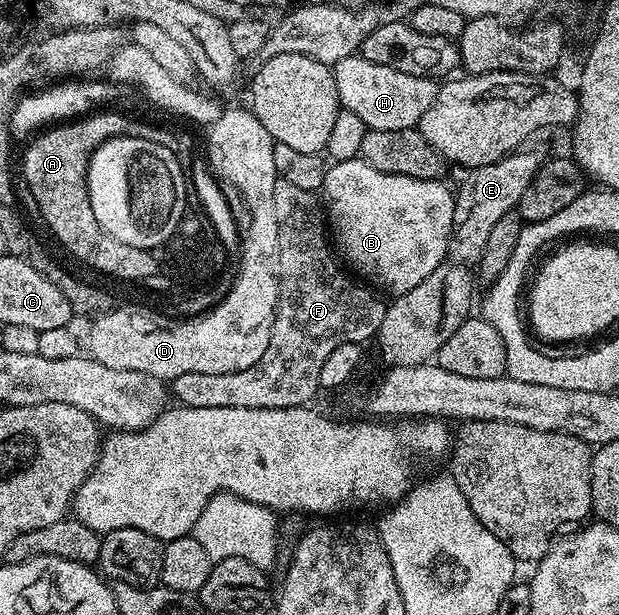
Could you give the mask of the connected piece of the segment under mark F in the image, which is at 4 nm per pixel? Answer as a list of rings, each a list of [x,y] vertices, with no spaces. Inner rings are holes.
[[[279,179],[273,191],[273,211],[277,211],[279,240],[279,302],[269,347],[265,347],[265,355],[245,371],[225,375],[177,375],[177,379],[169,383],[169,393],[174,400],[175,397],[179,400],[176,402],[182,408],[284,409],[307,405],[315,393],[320,392],[321,366],[329,351],[346,341],[370,342],[379,332],[387,311],[384,298],[354,276],[346,277],[339,270],[340,262],[329,240],[320,198],[314,192]]]

